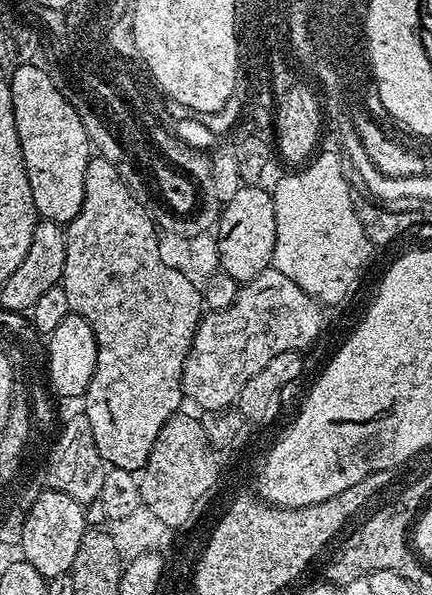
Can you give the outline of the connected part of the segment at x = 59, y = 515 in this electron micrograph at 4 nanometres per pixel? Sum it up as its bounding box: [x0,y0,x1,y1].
[20,490,88,579]

